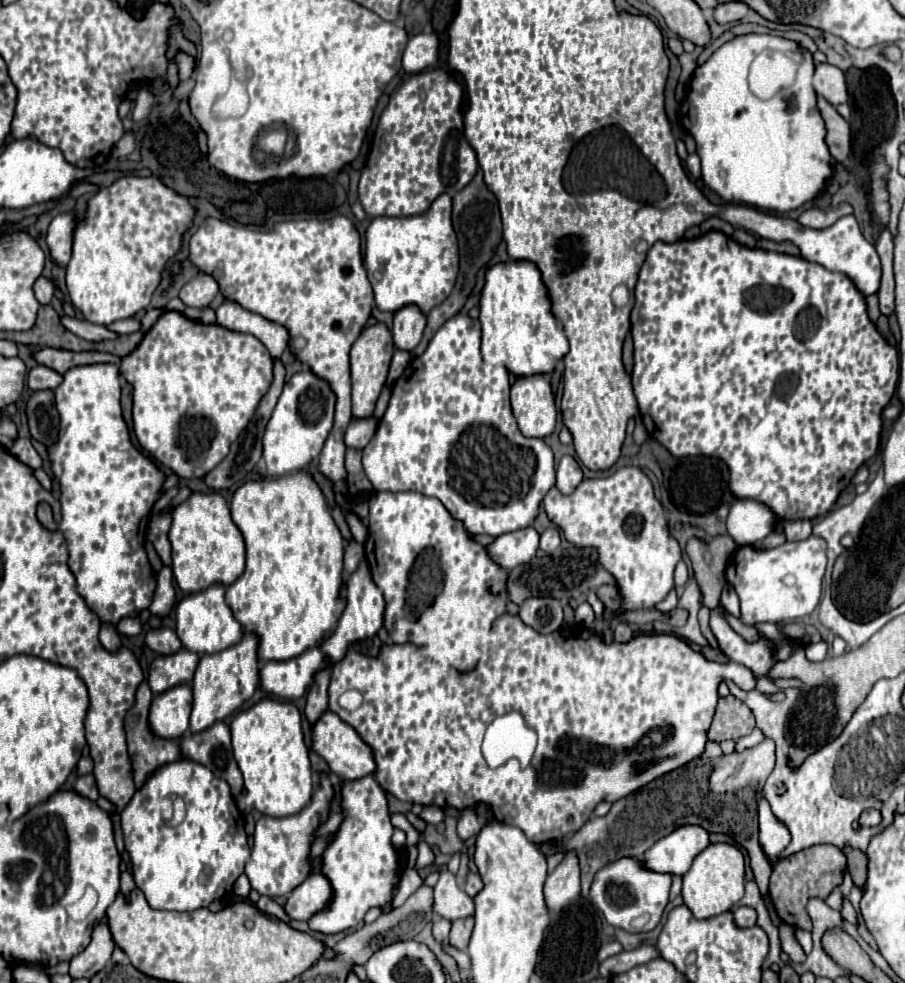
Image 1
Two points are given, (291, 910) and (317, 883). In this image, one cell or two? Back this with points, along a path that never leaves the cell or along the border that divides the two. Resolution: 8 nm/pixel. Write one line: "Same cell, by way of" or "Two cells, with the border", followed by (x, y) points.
Same cell, by way of (306, 908)

